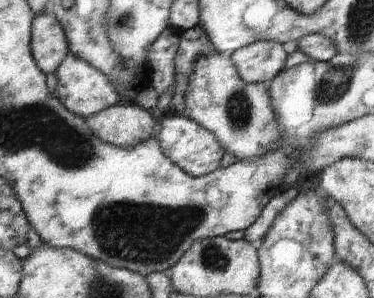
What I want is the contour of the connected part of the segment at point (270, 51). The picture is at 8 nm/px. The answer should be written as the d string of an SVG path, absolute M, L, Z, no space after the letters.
M259 41L230 54L243 83L266 83L284 69L288 55L281 43Z

